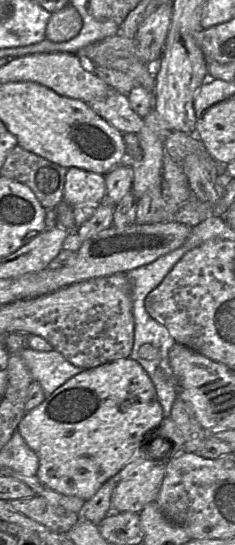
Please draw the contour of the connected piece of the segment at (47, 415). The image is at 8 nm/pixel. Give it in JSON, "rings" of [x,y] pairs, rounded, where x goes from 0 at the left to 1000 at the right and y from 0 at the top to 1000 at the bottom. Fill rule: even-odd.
{"rings":[[[528,657],[421,670],[391,677],[357,677],[345,684],[285,697],[268,706],[221,719],[170,743],[98,763],[77,778],[72,791],[166,840],[166,857],[153,875],[174,886],[264,908],[323,910],[370,919],[460,879],[502,868],[532,851],[574,839],[626,798],[677,783],[694,767],[694,750],[672,736],[664,714],[643,694],[574,661]]]}

